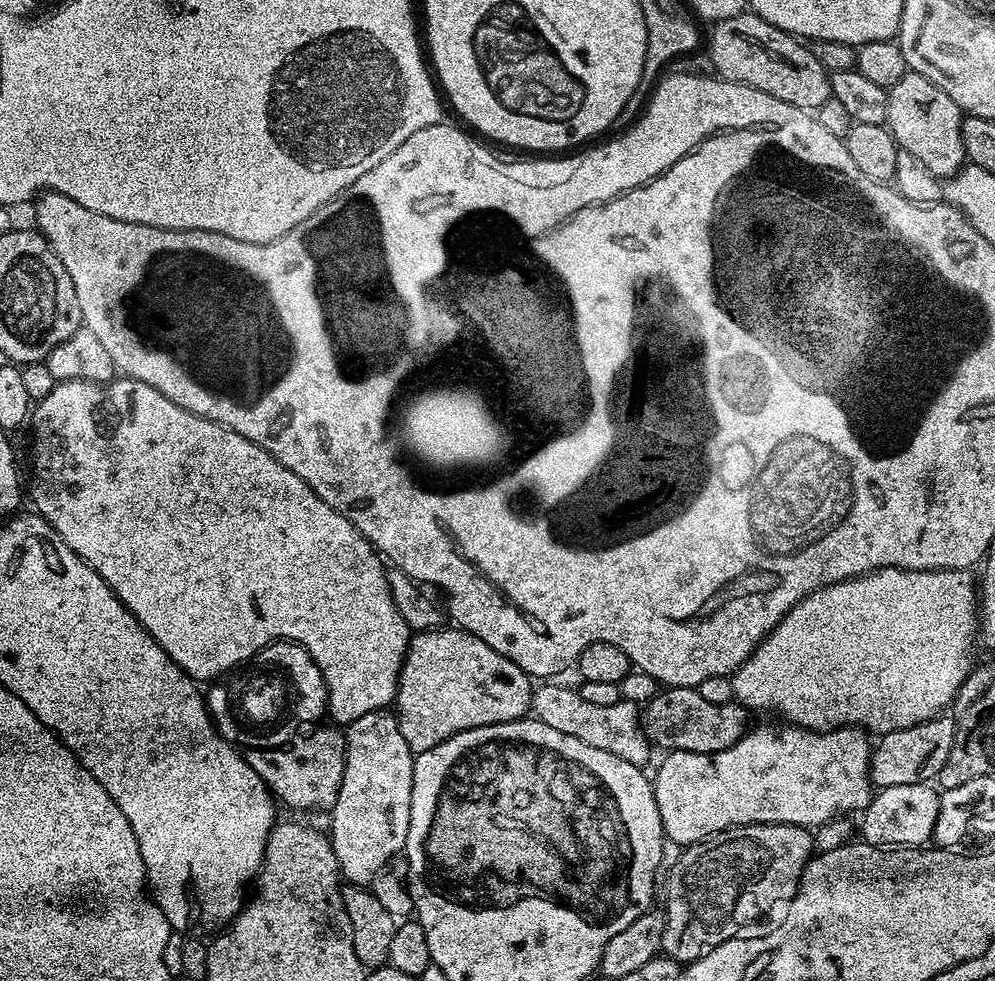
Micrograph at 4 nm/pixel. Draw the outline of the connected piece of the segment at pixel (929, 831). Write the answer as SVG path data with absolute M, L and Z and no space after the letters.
M931 783L915 784L914 786L886 786L879 789L873 798L862 810L860 832L863 843L873 844L876 848L915 848L924 846L932 840L934 822L938 822L938 806L940 805L940 792Z

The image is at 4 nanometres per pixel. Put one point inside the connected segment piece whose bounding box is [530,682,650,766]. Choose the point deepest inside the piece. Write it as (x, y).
(618, 729)

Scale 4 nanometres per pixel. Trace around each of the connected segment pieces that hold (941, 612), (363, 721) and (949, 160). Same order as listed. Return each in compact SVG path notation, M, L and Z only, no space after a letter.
M879 568L877 572L867 572L864 576L855 576L837 584L827 584L825 588L814 590L805 600L800 600L774 626L774 630L742 662L742 666L730 677L732 692L737 701L749 710L755 708L773 708L781 712L785 721L797 728L808 728L811 732L828 732L832 728L862 728L869 734L893 732L899 728L909 728L918 722L941 715L955 701L958 690L966 682L974 667L972 647L978 644L978 584L971 571L934 570L933 572L915 572L905 568Z
M381 710L362 714L353 724L347 725L344 745L344 773L342 790L338 790L338 802L331 810L332 849L338 858L341 877L352 886L368 886L384 869L401 855L406 846L406 834L410 830L410 798L414 782L414 754L402 738L395 715Z
M909 70L888 89L890 106L886 110L886 127L896 140L896 147L906 154L914 154L930 174L947 178L960 171L966 163L962 146L962 113L954 98L946 94L930 78Z

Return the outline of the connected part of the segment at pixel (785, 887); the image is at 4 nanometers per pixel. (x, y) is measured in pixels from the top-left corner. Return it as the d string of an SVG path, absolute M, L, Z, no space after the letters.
M743 824L708 836L681 851L678 866L670 874L662 907L664 933L661 936L663 955L677 962L691 962L706 955L711 948L727 940L737 939L747 924L764 916L775 904L783 905L795 896L804 868L814 855L813 833L793 824Z

